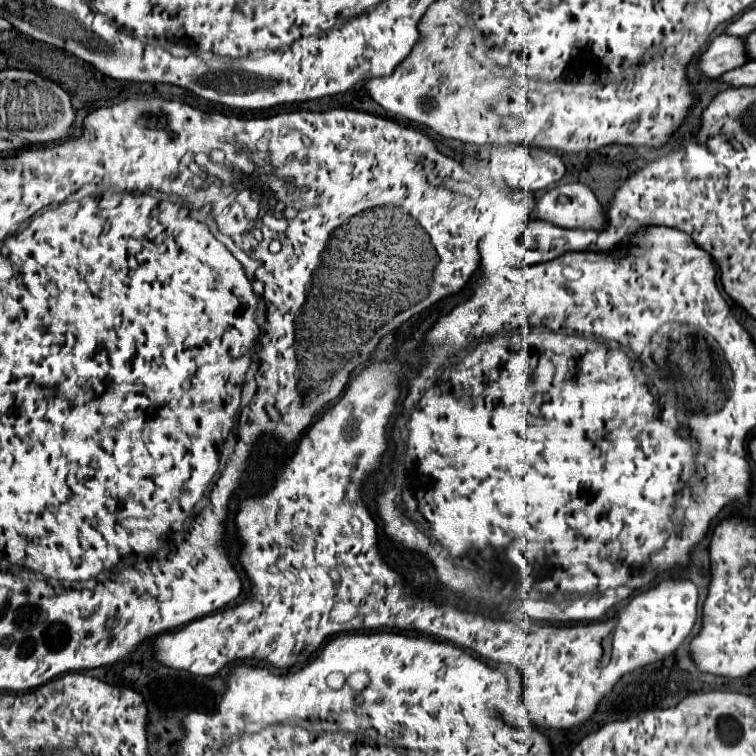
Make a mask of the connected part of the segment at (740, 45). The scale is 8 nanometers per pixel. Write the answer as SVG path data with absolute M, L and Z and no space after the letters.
M722 34L708 44L706 52L700 56L698 68L704 76L718 78L724 72L744 66L746 62L748 62L748 54L744 46L744 38Z

